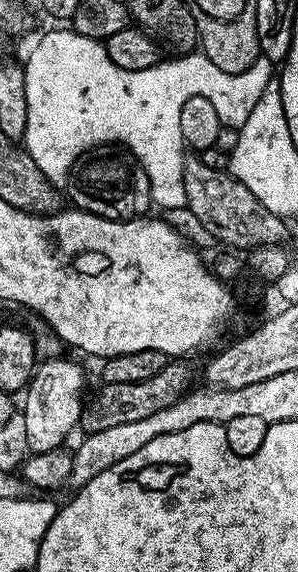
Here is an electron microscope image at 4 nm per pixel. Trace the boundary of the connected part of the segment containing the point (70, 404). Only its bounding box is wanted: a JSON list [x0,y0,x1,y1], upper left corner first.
[22,356,85,453]

